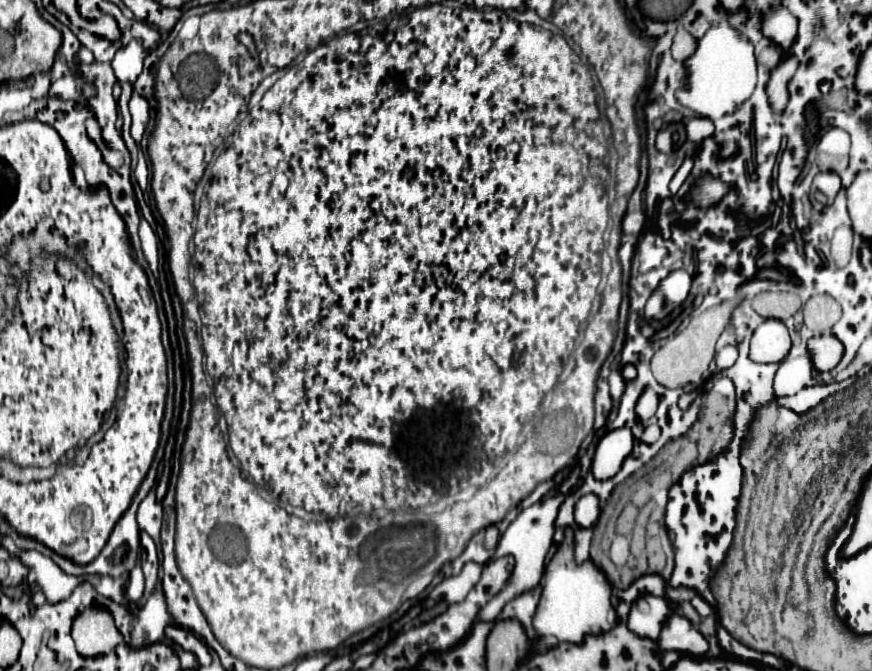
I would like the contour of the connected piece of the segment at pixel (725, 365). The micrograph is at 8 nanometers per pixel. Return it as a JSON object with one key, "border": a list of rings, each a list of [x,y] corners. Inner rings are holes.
{"border":[[[725,347],[725,349],[717,351],[717,369],[719,371],[733,367],[735,361],[737,361],[737,349],[735,347]]]}

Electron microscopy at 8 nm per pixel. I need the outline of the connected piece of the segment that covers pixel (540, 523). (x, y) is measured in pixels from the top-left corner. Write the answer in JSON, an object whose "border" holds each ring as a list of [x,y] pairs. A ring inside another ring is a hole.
{"border":[[[553,489],[549,491],[541,503],[533,505],[533,507],[527,507],[523,509],[517,519],[509,525],[509,529],[502,533],[499,543],[494,551],[492,559],[496,558],[498,554],[513,555],[515,557],[515,567],[513,567],[513,573],[507,581],[507,585],[499,591],[499,595],[493,597],[493,601],[489,601],[481,611],[479,611],[479,621],[495,621],[497,615],[501,613],[501,609],[513,601],[515,597],[519,597],[521,593],[525,591],[531,591],[539,585],[541,577],[543,577],[543,571],[545,571],[545,557],[553,545],[553,533],[555,533],[555,517],[557,517],[557,511],[559,511],[559,505],[563,503],[563,495]]]}

